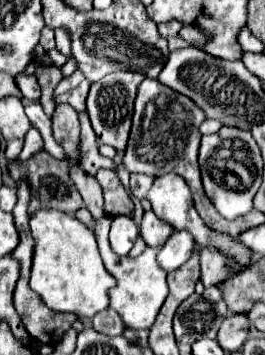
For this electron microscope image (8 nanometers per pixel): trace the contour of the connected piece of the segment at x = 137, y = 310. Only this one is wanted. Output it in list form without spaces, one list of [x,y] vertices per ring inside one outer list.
[[[105,216],[95,225],[95,236],[98,246],[100,246],[100,254],[104,260],[106,270],[116,278],[116,286],[108,292],[110,298],[110,308],[114,308],[124,324],[128,328],[136,328],[136,330],[144,330],[150,328],[156,320],[156,314],[160,310],[160,306],[164,304],[166,296],[168,296],[168,286],[166,286],[166,272],[160,270],[158,262],[156,262],[156,254],[160,248],[146,248],[138,258],[128,258],[128,256],[118,256],[112,252],[110,244],[108,244],[108,235],[112,217]]]

